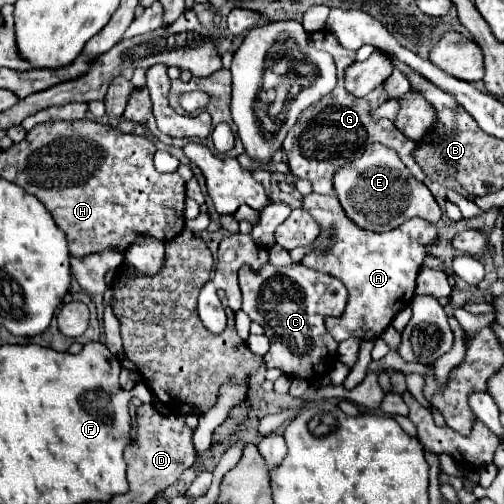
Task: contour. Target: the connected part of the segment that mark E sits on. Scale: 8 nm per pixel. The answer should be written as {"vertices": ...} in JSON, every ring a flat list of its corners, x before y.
{"vertices":[[372,144,362,154,362,158,346,162,334,174,332,184,344,214,364,230,388,232,414,216,424,218,432,224,442,218,442,210,436,204,432,192,426,188,426,184,410,174,410,170,398,158,396,150,382,144]]}

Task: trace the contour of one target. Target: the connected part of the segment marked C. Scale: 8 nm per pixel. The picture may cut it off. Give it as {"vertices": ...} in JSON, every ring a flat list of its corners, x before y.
{"vertices":[[302,264,298,266,264,266,260,274,252,274,250,266,240,268,240,290,244,312,250,320,264,328,270,338,270,350,264,354,266,368,280,368,290,378,314,382,326,374,338,354,338,342,326,332,324,318,340,316,348,302,348,288,340,278,324,274]]}

